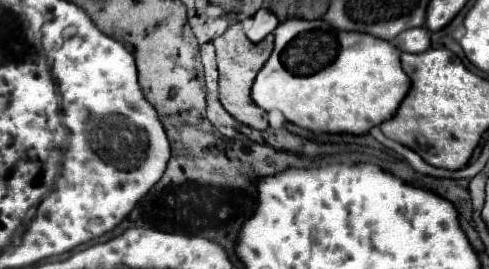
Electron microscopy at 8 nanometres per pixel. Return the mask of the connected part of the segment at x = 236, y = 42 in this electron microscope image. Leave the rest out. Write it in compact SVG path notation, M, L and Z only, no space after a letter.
M235 22L213 44L215 44L215 52L217 52L217 66L219 66L219 100L221 100L223 108L241 124L255 128L255 130L265 130L267 114L259 106L255 106L255 102L251 100L251 84L253 84L257 72L261 70L261 66L269 60L269 56L273 52L273 34L267 36L263 42L253 44L245 36L241 22Z

